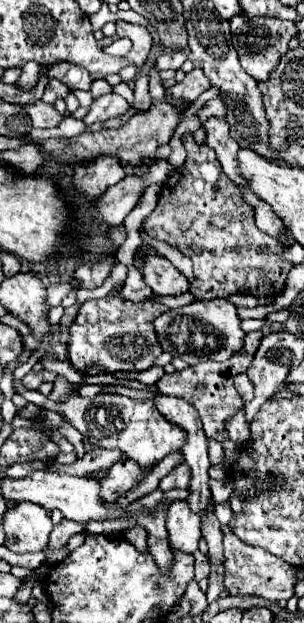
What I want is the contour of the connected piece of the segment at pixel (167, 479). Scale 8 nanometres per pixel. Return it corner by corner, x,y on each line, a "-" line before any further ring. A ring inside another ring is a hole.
181,463
181,465
177,465
169,475
165,475
163,479
161,479
161,485
159,485
159,489
163,489
163,491
167,491
167,489
173,489
173,487
189,487
189,479
191,479
191,471
189,471
189,467
187,467
187,463

